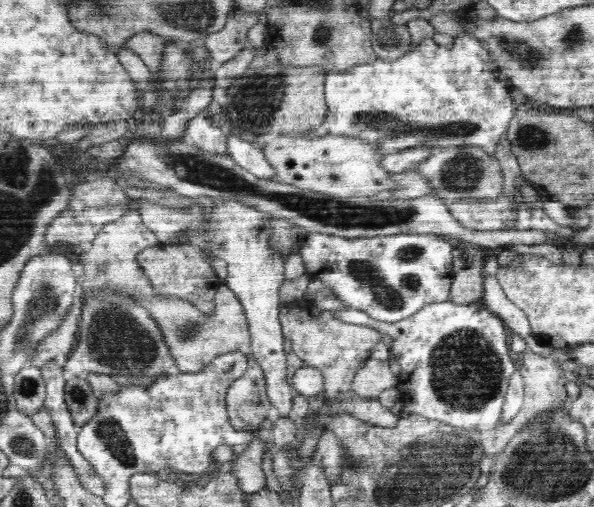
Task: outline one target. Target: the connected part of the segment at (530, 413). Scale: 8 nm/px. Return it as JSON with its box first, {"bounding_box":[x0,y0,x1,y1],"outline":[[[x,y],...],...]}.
{"bounding_box":[483,350,570,460],"outline":[[[529,350],[524,351],[521,355],[522,360],[518,364],[520,365],[519,372],[522,374],[524,380],[524,401],[522,407],[510,421],[507,421],[505,424],[499,423],[493,429],[493,438],[483,440],[483,448],[485,448],[484,456],[491,457],[493,460],[506,447],[511,436],[523,427],[526,427],[535,416],[542,415],[547,411],[555,411],[555,408],[561,408],[563,404],[570,402],[565,391],[565,384],[567,382],[565,381],[564,370],[555,361]]]}

